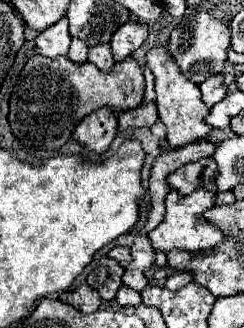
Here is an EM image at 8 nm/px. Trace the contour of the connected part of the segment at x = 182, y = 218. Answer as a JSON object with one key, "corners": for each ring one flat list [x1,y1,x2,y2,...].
{"corners":[[197,189,193,195,189,197,181,197,177,191,169,191,169,195,165,197,165,219,153,229,149,231,149,239,155,251,163,251,169,253,171,249,185,249,185,251,201,251,201,249,211,249,217,245,217,241,221,239,221,231,213,225,209,225,207,221,203,221,203,213,215,205,215,195,209,193,207,189]]}

